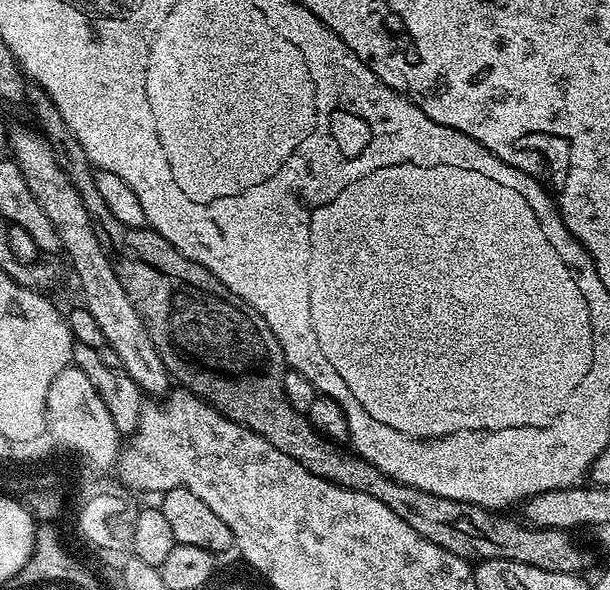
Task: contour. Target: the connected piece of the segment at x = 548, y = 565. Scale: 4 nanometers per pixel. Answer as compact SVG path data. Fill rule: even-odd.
M33 82L27 84L26 103L32 106L32 115L36 118L35 126L46 137L50 149L54 149L54 157L58 160L58 165L62 165L62 173L66 173L74 189L78 189L78 197L82 197L82 205L86 205L86 213L90 213L90 225L94 225L98 245L102 245L114 269L114 277L118 277L122 289L126 289L126 297L130 297L130 305L138 309L150 333L150 341L154 341L154 349L162 357L169 376L175 382L177 379L180 382L177 384L183 390L191 391L199 399L205 399L210 406L218 408L223 415L230 417L234 422L243 423L254 433L266 437L266 441L270 441L274 449L282 449L286 457L294 457L294 461L310 469L310 473L336 483L340 487L345 487L348 491L361 491L374 497L374 501L382 501L382 505L398 513L398 517L402 517L402 521L406 521L406 525L410 525L414 533L454 553L459 559L469 561L505 559L506 561L518 561L522 565L534 565L538 569L573 573L585 570L583 567L588 563L588 555L582 548L572 544L573 536L569 532L559 531L553 527L530 527L519 518L511 519L508 513L501 513L496 509L479 507L466 501L454 501L446 497L438 497L434 493L426 493L422 489L414 489L410 485L400 483L397 479L391 479L389 475L382 473L361 455L355 453L347 455L341 444L333 443L325 435L317 433L310 425L307 414L294 409L286 397L284 350L278 337L274 337L270 325L266 325L266 321L248 302L230 293L230 289L226 289L226 285L222 285L222 281L218 281L214 273L190 261L190 257L178 253L178 249L174 249L174 245L170 245L170 241L166 241L156 231L127 227L118 221L117 217L110 213L109 206L98 193L98 187L95 185L97 172L92 162L86 157L86 149L78 145L78 137L70 133L70 125L62 121L62 113L58 113L58 105L54 105L54 101L50 101L46 92Z

